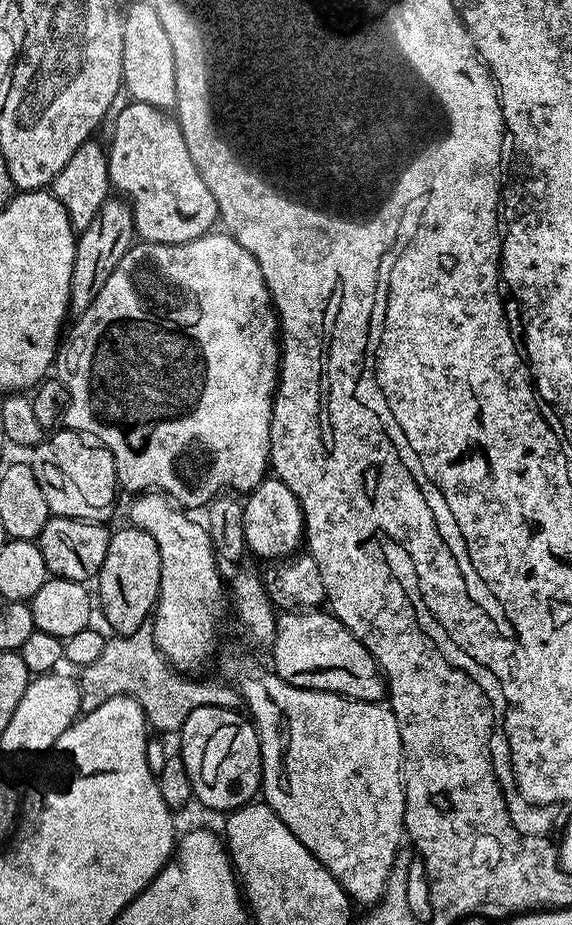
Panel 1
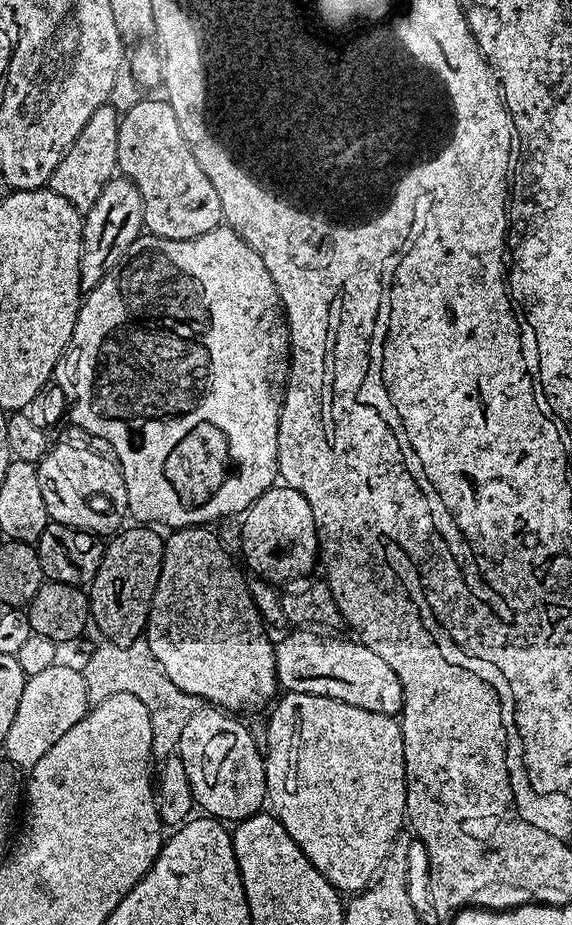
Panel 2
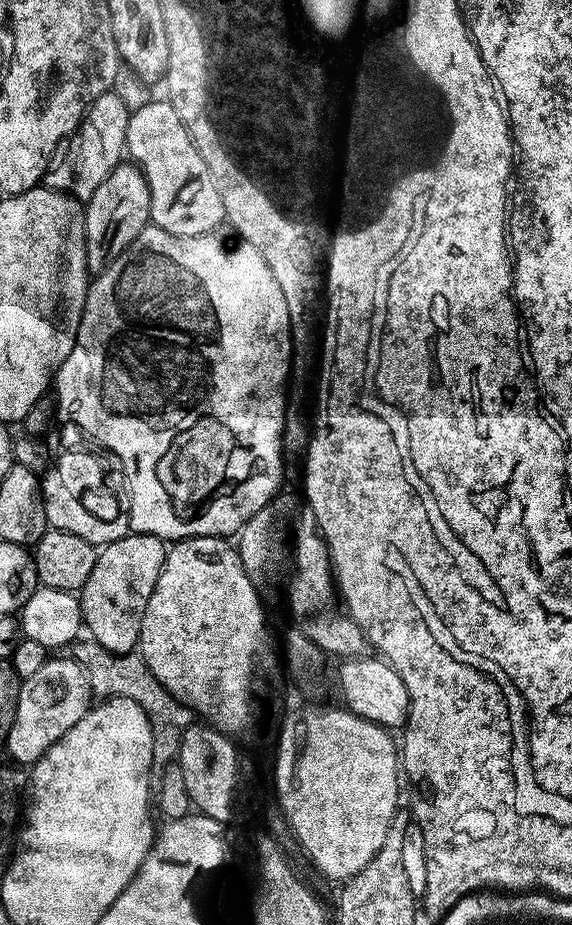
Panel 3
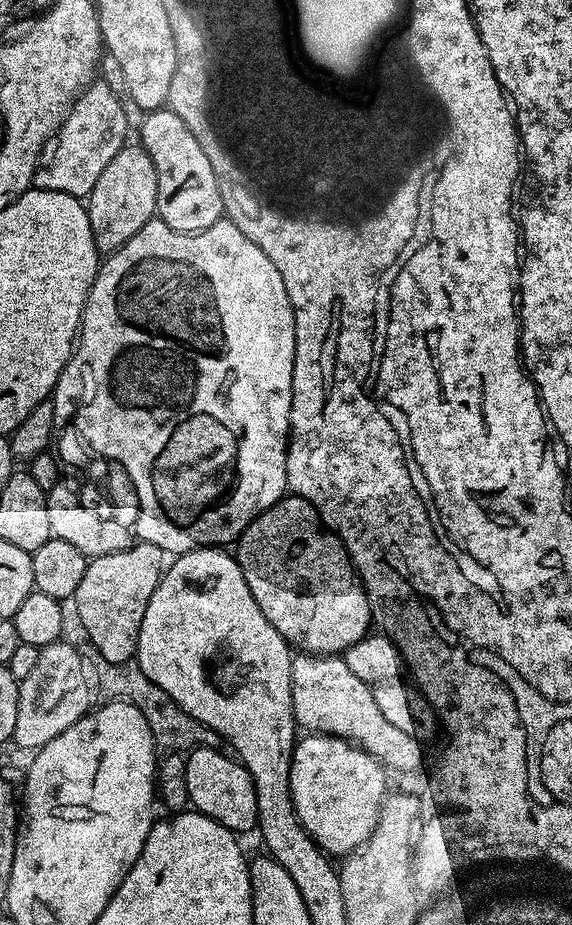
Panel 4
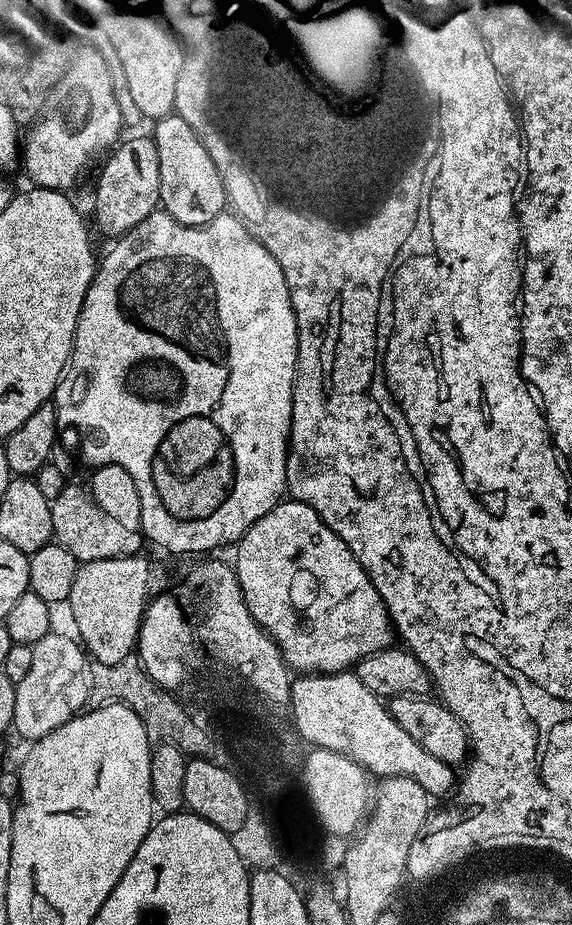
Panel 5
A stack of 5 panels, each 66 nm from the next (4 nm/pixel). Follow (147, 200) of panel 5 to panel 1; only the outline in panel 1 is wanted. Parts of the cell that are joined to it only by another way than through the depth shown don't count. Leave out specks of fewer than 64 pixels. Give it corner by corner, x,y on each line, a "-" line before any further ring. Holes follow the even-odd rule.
109,198
98,210
92,225
79,233
76,242
74,274
70,274
70,308
73,313
85,312
90,302
98,298
98,290
106,286
106,278
114,274
114,266
122,262
124,255
132,247
135,236
131,204
124,198

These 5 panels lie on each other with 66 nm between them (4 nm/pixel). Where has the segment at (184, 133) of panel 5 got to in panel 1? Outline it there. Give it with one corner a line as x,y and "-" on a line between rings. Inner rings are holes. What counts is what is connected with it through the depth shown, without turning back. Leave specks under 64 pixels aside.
128,102
118,112
112,145
106,148
108,179
132,206
136,236
149,244
181,244
209,235
218,224
218,202
190,158
179,123
165,109
149,104

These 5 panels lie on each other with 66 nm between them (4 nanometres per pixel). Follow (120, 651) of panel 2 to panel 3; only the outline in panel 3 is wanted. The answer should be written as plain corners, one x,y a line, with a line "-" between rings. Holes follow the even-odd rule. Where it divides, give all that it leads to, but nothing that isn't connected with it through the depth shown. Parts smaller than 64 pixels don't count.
93,640
77,641
72,648
73,657
79,660
85,667
88,680
91,682
93,695
100,700
112,697
130,698
138,706
142,707
143,713
152,727
152,763
156,766
171,764
180,755
182,738
188,728
193,727
194,713
182,702
178,702
150,674
150,666
141,658
139,651
127,652
125,656
114,655
105,650
101,644

